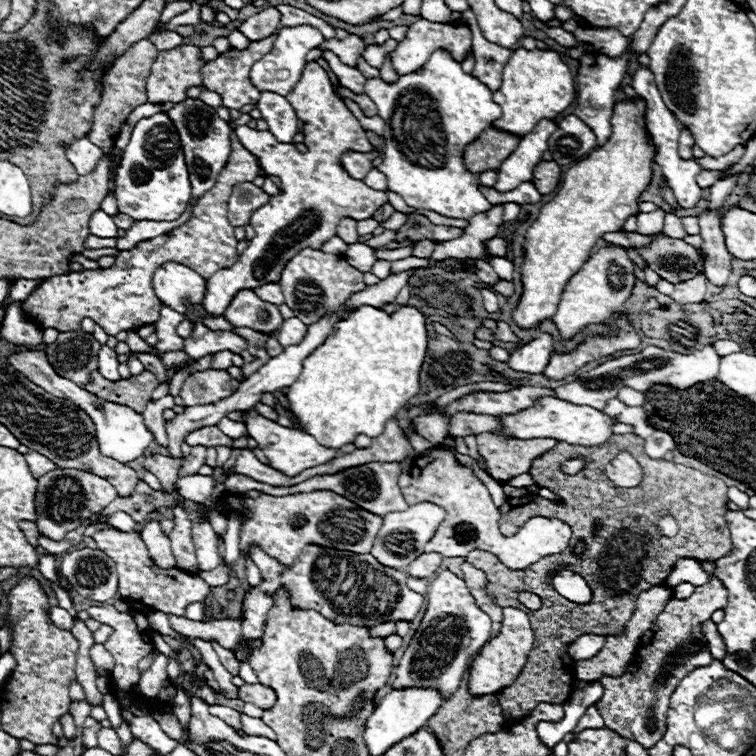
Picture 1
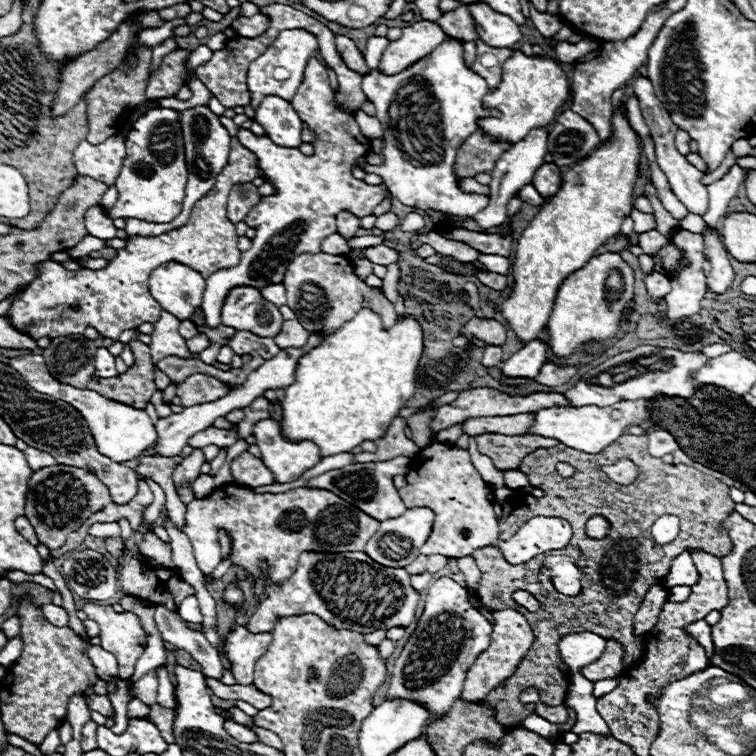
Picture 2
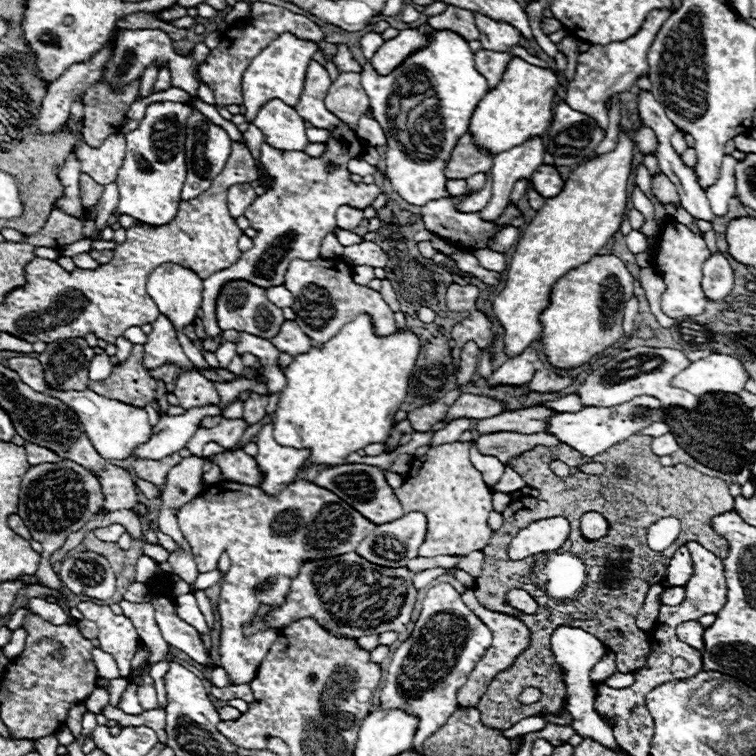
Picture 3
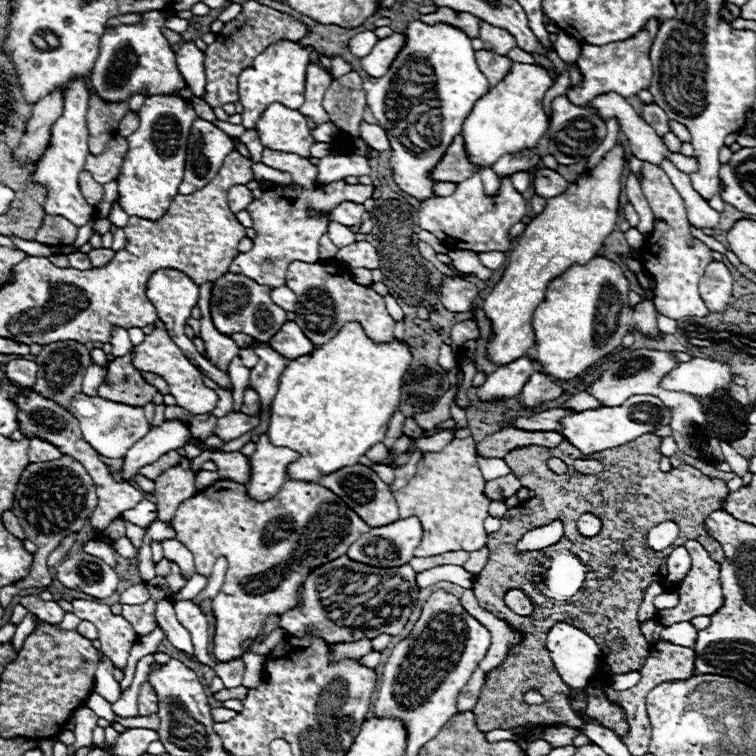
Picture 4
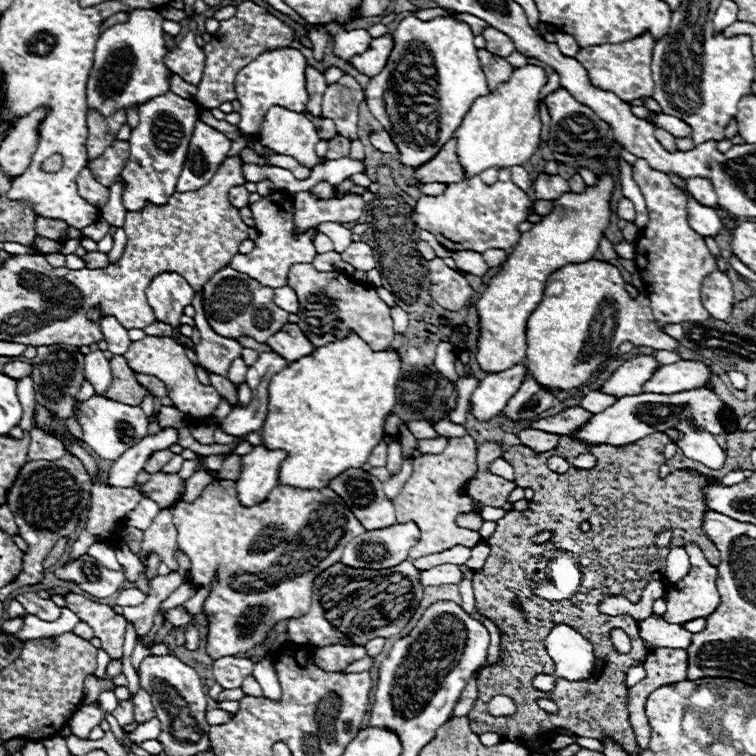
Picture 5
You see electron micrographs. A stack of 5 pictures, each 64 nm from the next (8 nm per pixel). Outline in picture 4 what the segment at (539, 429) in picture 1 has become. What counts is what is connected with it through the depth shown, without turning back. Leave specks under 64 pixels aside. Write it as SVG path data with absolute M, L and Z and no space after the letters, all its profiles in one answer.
M632 396L620 406L604 406L598 410L584 410L584 412L578 412L576 416L568 416L568 420L564 420L562 436L566 440L570 440L570 444L580 448L584 454L602 452L606 448L622 446L642 434L650 434L656 430L656 426L670 424L670 416L662 414L662 412L666 412L666 408L662 406L660 398Z

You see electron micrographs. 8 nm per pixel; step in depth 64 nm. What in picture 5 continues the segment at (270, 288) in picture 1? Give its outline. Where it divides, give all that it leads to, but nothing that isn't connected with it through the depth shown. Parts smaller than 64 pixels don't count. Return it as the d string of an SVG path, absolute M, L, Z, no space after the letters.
M290 286L276 288L276 290L274 290L274 302L276 302L280 308L284 308L286 312L290 312L290 314L298 314L298 310L300 310L296 292L294 292Z

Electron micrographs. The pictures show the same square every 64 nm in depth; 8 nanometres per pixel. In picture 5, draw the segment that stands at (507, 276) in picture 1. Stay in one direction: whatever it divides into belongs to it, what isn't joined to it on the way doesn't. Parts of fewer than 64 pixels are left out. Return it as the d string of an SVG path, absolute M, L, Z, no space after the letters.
M490 248L488 252L482 252L482 256L484 256L484 260L486 260L486 264L488 266L500 266L504 260L506 260L506 252L504 250L498 250L498 248Z

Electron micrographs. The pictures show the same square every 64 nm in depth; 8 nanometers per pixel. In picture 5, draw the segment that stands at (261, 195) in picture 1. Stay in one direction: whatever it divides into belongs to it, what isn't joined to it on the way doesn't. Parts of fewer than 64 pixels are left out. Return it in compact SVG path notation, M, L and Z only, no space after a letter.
M234 186L234 188L230 190L230 194L228 194L230 202L232 202L236 208L248 206L248 196L250 196L250 192L248 192L244 186Z

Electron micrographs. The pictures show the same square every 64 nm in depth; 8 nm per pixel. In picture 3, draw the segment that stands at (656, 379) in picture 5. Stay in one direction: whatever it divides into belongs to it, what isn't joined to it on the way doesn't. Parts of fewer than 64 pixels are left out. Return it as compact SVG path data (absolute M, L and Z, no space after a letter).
M712 354L700 358L672 378L672 386L684 388L694 396L706 396L710 392L736 394L748 382L744 366L734 356Z

